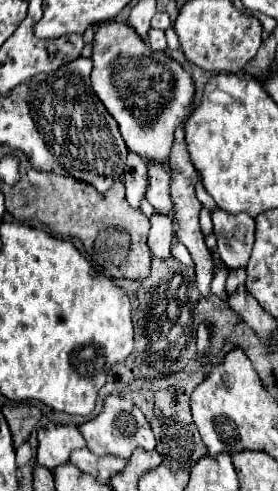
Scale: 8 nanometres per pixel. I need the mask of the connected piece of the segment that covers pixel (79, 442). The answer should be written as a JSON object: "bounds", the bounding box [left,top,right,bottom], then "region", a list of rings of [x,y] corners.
{"bounds":[37,424,87,472],"region":[[[49,424],[39,430],[37,464],[53,472],[55,468],[69,462],[73,450],[81,450],[81,448],[87,448],[87,442],[73,424],[67,426]]]}

